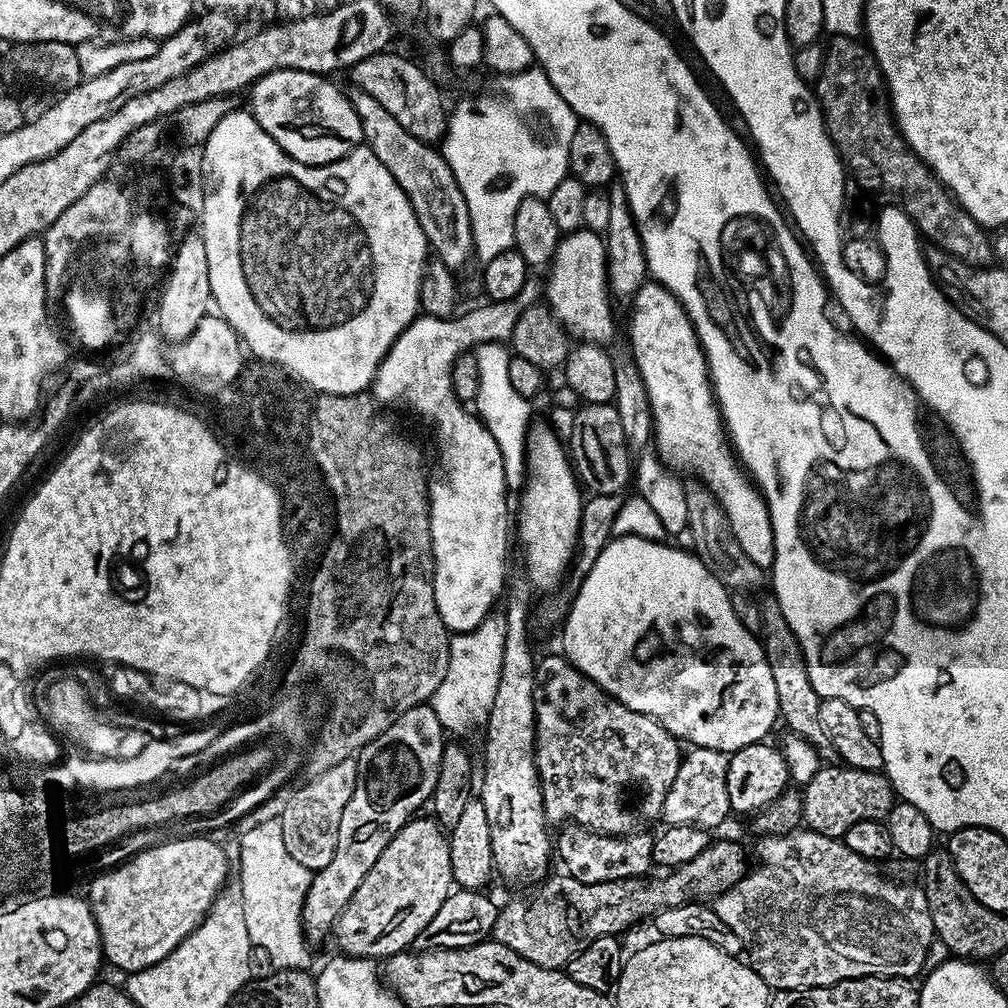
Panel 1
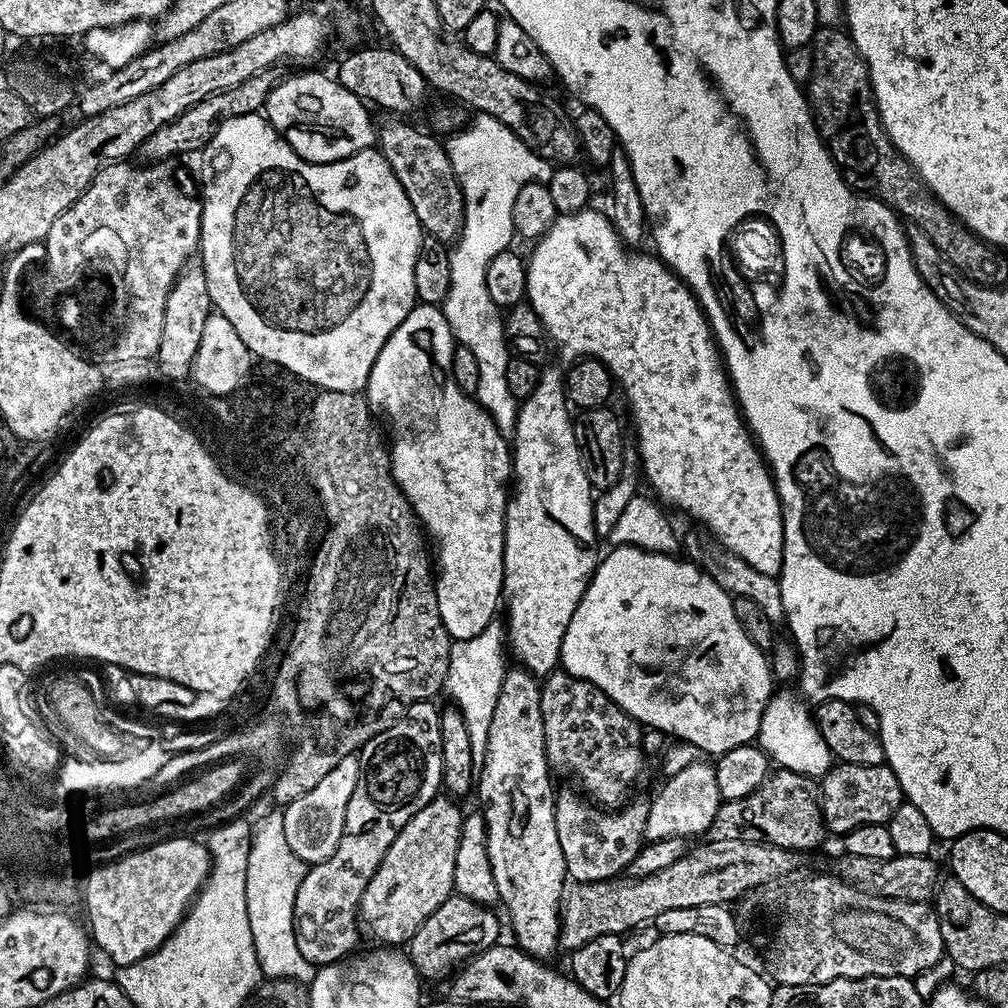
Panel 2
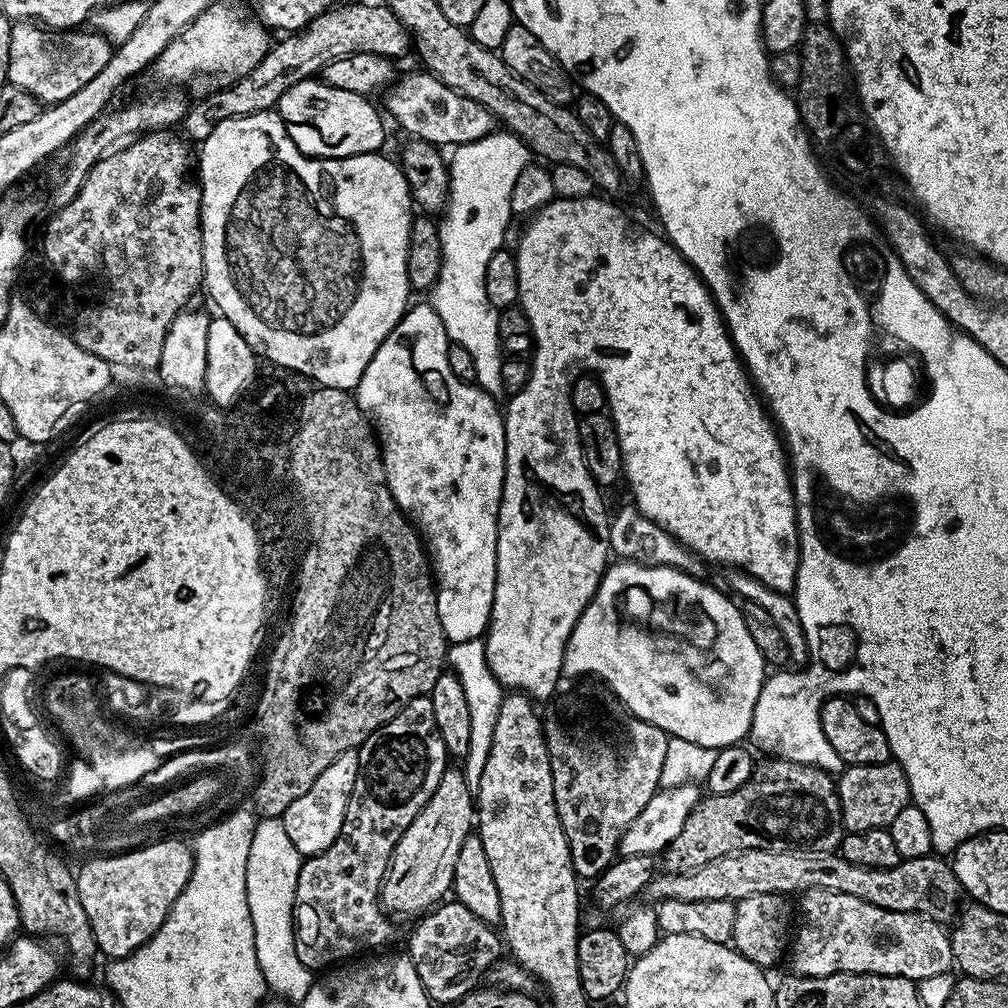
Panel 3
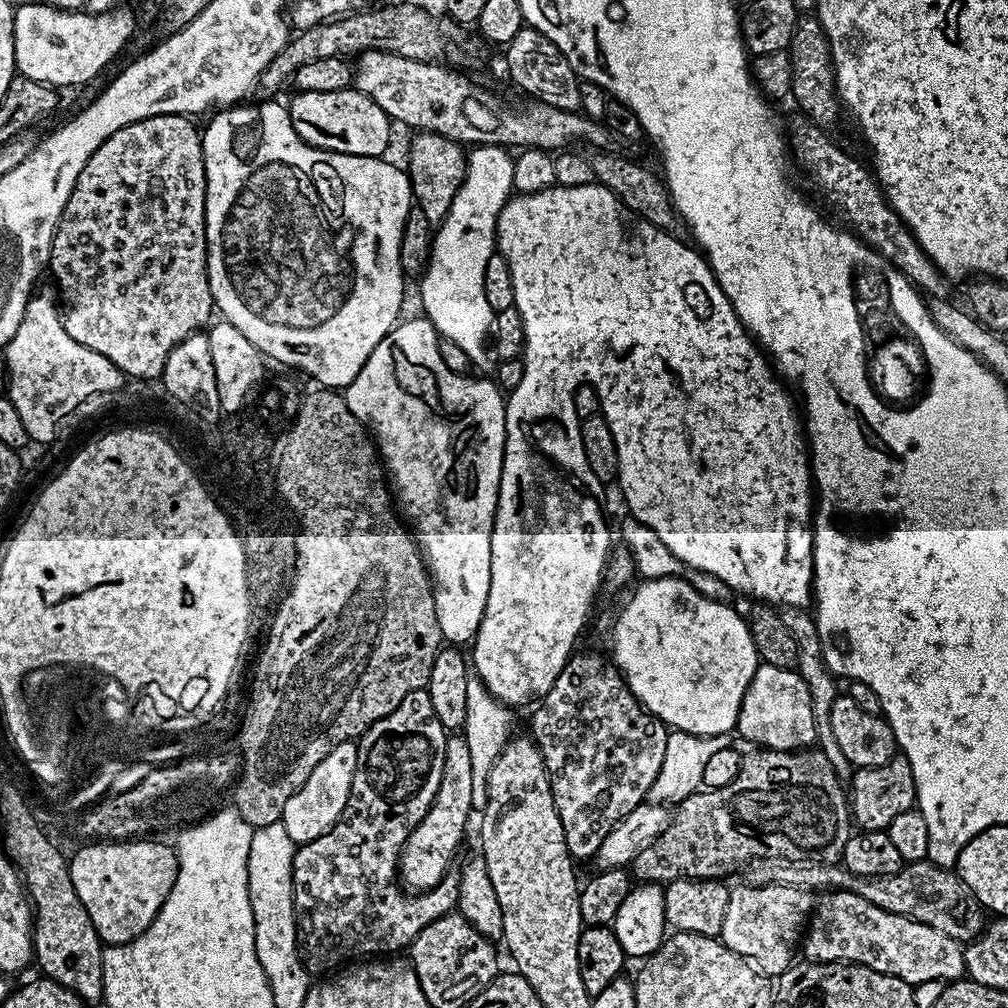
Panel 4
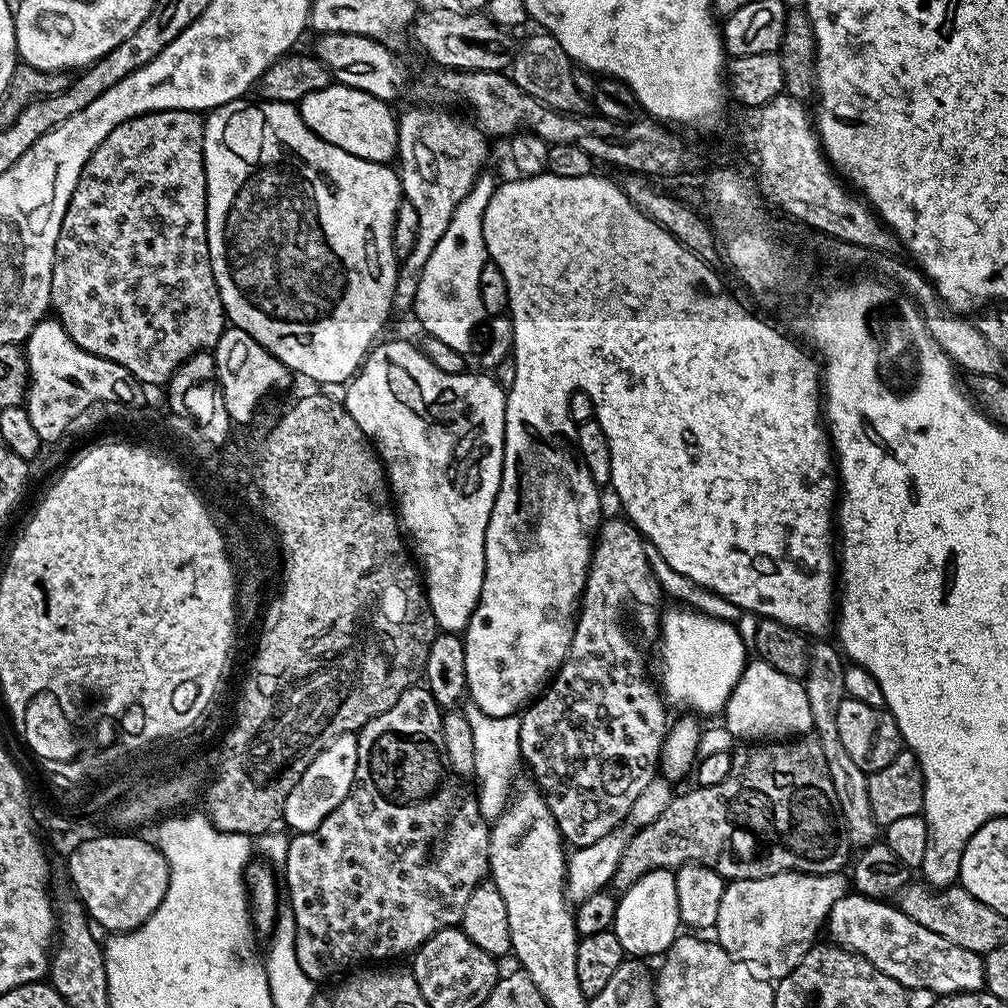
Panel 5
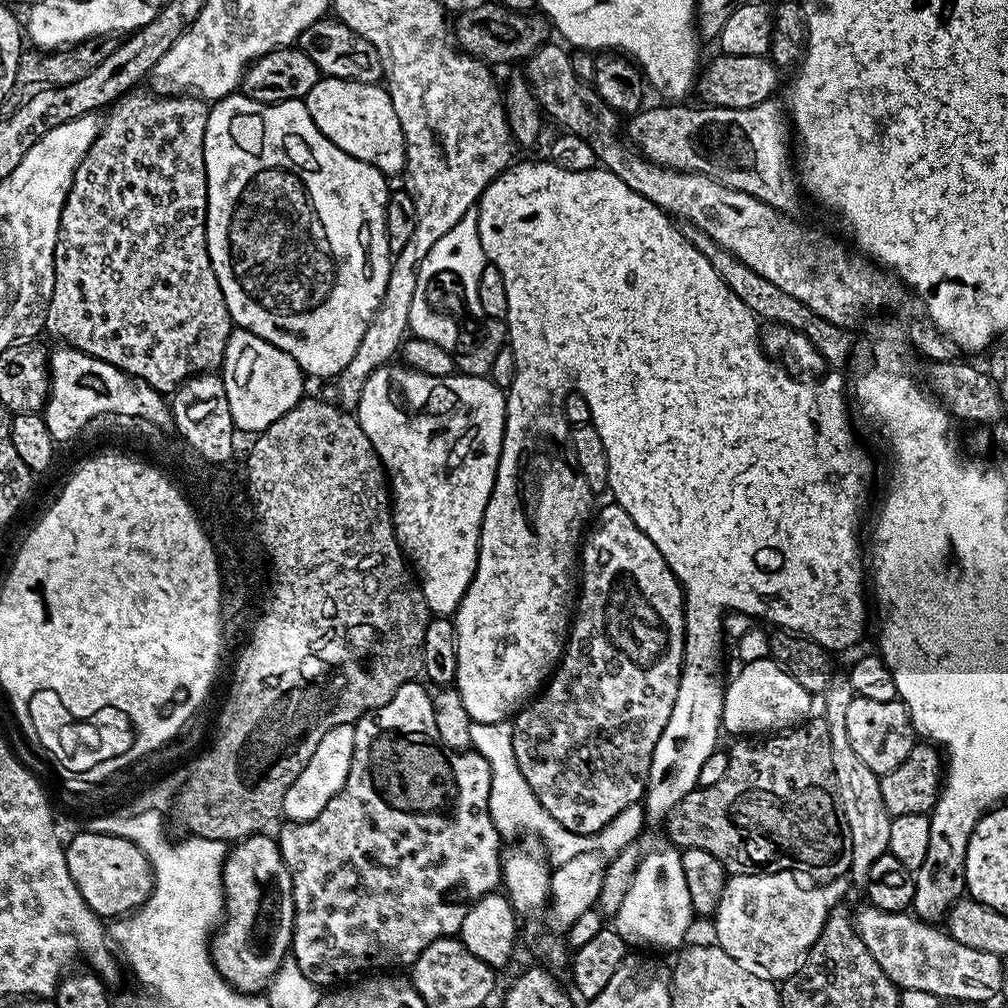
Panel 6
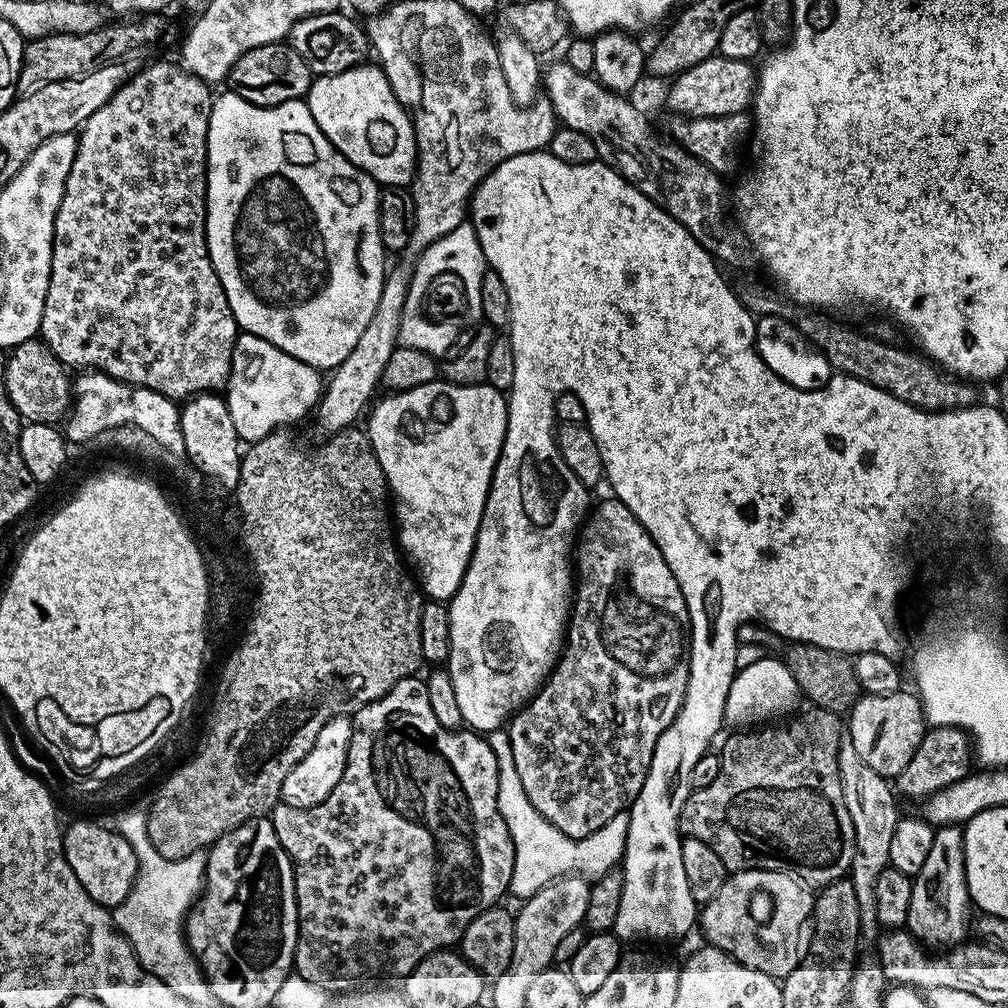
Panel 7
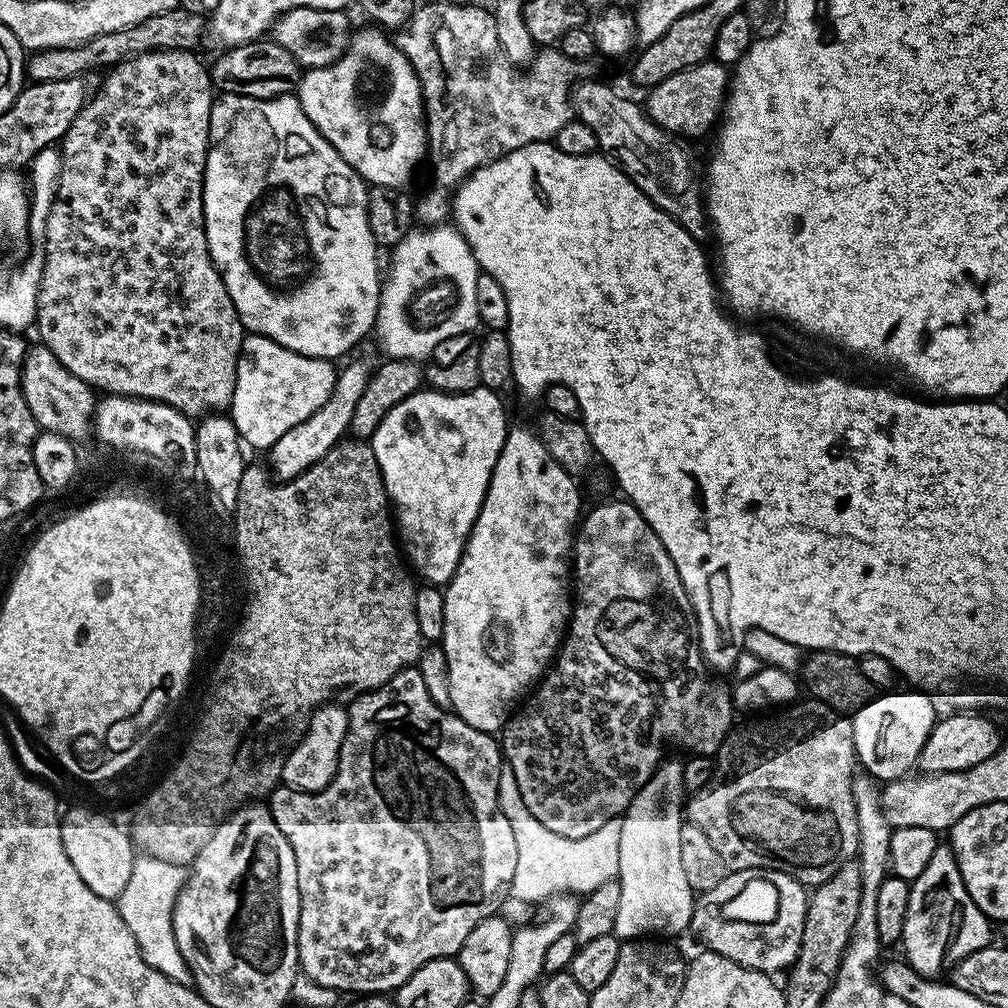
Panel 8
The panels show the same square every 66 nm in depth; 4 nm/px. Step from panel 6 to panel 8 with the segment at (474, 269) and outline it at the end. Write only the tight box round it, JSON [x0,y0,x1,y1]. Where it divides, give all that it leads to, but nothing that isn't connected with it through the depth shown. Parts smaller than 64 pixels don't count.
[374,226,481,361]

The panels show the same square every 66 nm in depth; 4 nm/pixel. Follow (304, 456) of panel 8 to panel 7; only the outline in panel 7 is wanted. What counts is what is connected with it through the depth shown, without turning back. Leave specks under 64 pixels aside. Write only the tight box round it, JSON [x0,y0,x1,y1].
[314,264,413,434]

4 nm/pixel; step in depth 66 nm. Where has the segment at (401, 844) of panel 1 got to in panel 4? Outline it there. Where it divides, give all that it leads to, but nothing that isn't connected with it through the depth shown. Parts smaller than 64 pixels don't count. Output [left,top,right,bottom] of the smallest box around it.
[398,734,478,892]

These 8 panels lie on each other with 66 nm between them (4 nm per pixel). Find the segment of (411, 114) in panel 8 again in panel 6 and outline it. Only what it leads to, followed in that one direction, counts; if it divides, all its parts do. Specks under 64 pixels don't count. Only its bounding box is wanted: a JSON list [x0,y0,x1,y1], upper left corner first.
[306,78,404,177]

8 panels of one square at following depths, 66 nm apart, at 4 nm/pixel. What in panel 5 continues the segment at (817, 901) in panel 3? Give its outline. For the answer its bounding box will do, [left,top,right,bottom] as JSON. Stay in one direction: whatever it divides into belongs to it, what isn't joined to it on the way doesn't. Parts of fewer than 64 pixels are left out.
[826,894,985,996]

